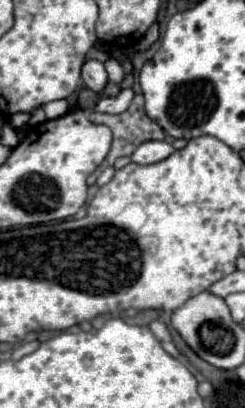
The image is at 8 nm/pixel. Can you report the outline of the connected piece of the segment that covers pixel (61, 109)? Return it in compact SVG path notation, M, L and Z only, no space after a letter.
M55 100L55 102L45 104L43 110L45 110L45 114L47 114L49 120L51 120L51 118L61 118L61 116L67 114L67 110L69 110L69 102L67 102L67 100Z

